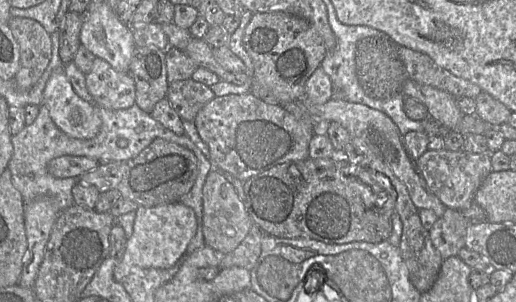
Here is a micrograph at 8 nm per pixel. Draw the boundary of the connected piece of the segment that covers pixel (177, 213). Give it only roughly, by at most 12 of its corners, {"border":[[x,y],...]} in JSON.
{"border":[[175,202],[135,210],[115,265],[168,269],[196,233],[192,208]]}

